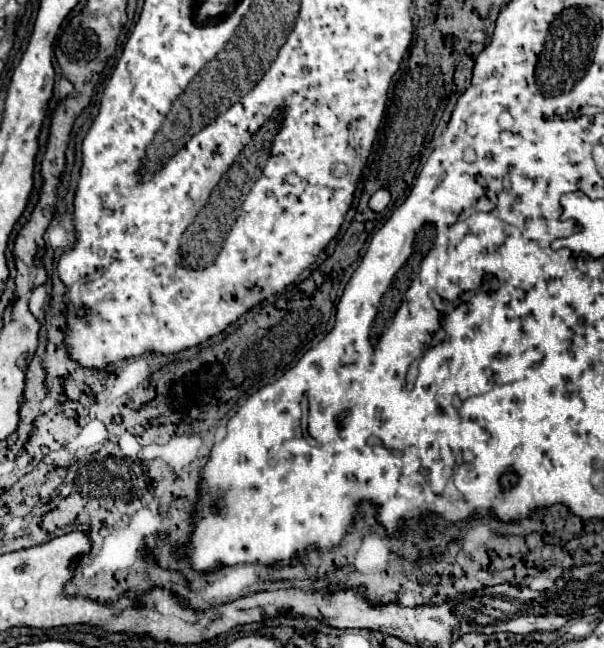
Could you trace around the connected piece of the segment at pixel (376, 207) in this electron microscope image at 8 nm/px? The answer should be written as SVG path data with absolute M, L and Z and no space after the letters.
M380 189L380 191L376 191L376 193L372 195L372 199L370 199L370 209L372 209L372 211L382 211L382 209L386 209L388 201L390 201L390 191Z

